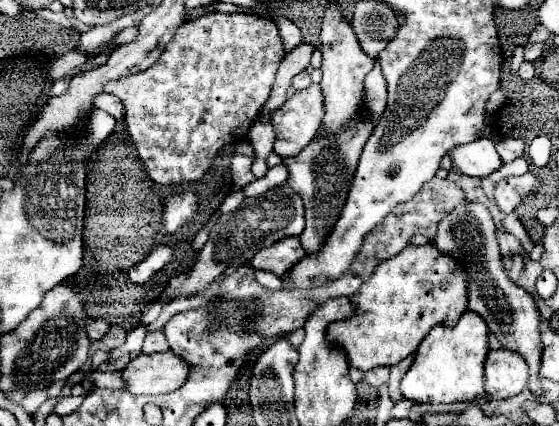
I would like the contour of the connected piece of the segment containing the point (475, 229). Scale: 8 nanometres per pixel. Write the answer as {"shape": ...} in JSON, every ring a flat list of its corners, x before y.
{"shape":[[464,202,460,204,452,214,448,214,440,226,438,234,434,238,434,244,440,246,444,254,454,256,456,260,464,260,464,270,468,274,470,282,470,304,468,308,484,318,488,324,488,330,500,340,502,348,518,352,530,368,530,390,534,396,540,396,540,358,542,358,542,342,540,342,540,312,534,302,534,298,518,288,514,282,508,280,504,262,498,250,496,242,496,226,494,220,484,204,478,202]]}

